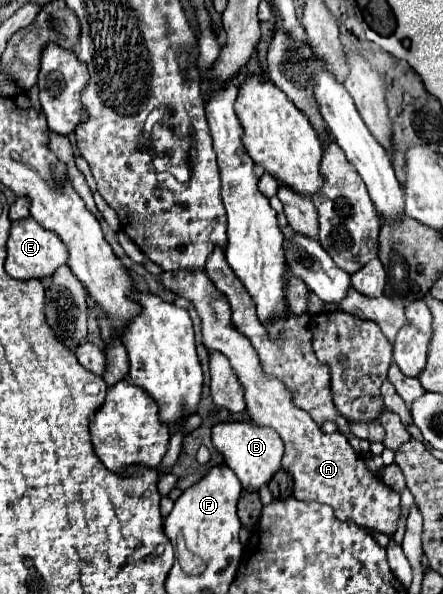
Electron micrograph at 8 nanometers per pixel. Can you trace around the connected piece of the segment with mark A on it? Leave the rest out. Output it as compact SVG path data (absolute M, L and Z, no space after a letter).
M182 271L182 273L162 273L160 275L166 289L174 291L180 297L190 299L196 305L196 311L202 319L202 337L204 345L210 351L220 351L230 359L232 369L236 371L240 383L244 383L246 411L250 413L256 425L272 427L284 441L282 469L294 477L294 497L300 501L320 501L330 505L338 519L354 521L356 525L380 531L392 537L398 529L400 519L400 493L384 485L374 473L368 471L364 457L356 455L352 445L342 433L324 433L312 417L292 403L290 391L280 383L280 379L266 375L260 367L258 355L248 337L238 333L230 321L230 305L216 291L204 271Z

